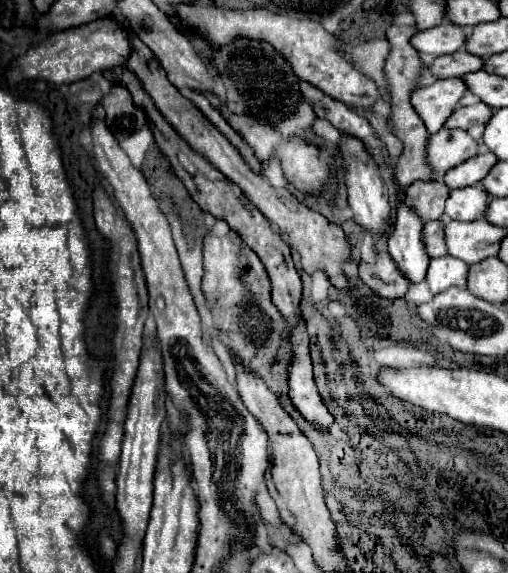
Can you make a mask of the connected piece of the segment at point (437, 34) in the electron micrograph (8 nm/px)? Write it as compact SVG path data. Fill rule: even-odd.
M444 21L438 27L432 27L428 31L418 31L412 37L412 45L420 51L420 56L425 65L432 63L436 57L444 53L456 53L464 49L464 27L456 27L454 23Z

